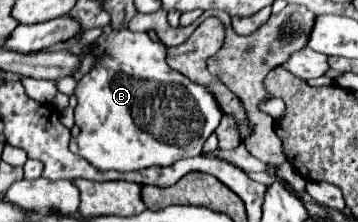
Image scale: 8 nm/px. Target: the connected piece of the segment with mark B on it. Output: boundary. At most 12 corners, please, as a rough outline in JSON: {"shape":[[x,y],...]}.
{"shape":[[112,29],[74,89],[72,153],[140,171],[222,113],[148,33]]}

